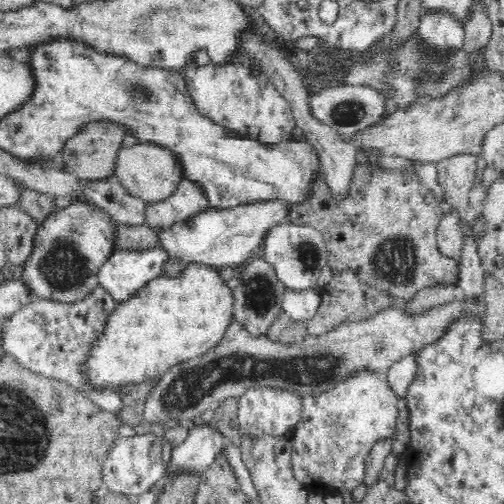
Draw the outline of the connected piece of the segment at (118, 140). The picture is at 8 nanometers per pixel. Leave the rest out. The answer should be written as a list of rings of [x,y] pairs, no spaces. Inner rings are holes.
[[[90,122],[66,140],[62,149],[63,171],[83,180],[100,181],[112,177],[115,171],[115,160],[122,146],[127,130],[113,122]]]

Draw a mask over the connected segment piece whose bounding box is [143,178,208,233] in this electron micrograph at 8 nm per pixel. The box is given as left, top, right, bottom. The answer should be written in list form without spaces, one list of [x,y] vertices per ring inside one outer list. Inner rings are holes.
[[[183,178],[168,198],[146,204],[144,223],[159,233],[176,222],[187,222],[207,208],[208,201],[201,188],[196,182]]]

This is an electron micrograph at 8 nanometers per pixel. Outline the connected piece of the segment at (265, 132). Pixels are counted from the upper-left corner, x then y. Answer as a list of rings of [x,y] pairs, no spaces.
[[[230,58],[224,64],[215,64],[211,61],[210,64],[204,64],[204,66],[198,66],[196,60],[192,59],[186,66],[181,68],[181,73],[183,74],[187,91],[190,93],[198,112],[202,116],[212,119],[216,124],[223,126],[230,132],[231,136],[260,141],[270,145],[293,140],[292,132],[296,130],[297,124],[291,106],[263,72],[253,76],[250,73],[248,64]]]

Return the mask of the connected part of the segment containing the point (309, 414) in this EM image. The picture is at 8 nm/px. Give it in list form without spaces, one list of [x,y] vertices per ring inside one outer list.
[[[358,370],[356,373],[352,373],[350,378],[344,379],[344,382],[338,382],[334,385],[332,390],[318,394],[318,395],[304,395],[302,396],[302,410],[301,417],[297,424],[294,426],[294,430],[290,435],[291,442],[291,459],[292,470],[296,479],[298,479],[303,485],[308,488],[309,492],[321,492],[325,496],[337,496],[338,490],[344,488],[344,490],[355,489],[356,486],[361,484],[361,476],[365,469],[365,462],[369,456],[371,448],[382,442],[382,440],[392,439],[392,436],[396,433],[396,418],[398,416],[398,399],[396,394],[390,391],[385,374],[370,372],[369,370]]]

